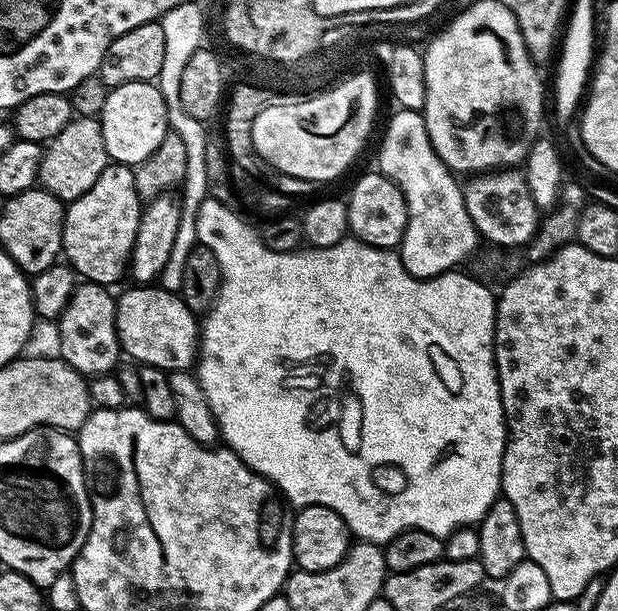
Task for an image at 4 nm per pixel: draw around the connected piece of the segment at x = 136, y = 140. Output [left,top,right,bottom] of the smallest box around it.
[97,80,169,166]

